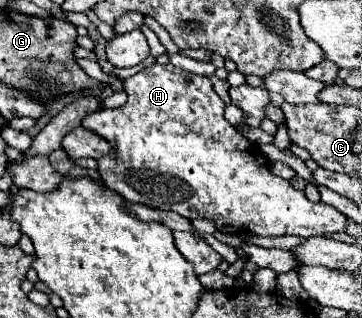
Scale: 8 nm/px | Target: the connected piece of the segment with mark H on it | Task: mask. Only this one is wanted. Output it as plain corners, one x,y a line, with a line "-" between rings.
152,64
152,66
144,66
142,70
138,70
134,76
130,76
128,80
124,80
124,90
128,94
128,102
120,108
114,110
96,110
92,114
88,114
82,120
82,126
86,130
92,130
94,134
98,134
100,138
108,140
112,150
110,154
98,158
98,172
100,178
106,182
108,188
112,188
114,192
118,192
124,200
130,202
138,202
144,204
148,208
158,208
158,210
172,210
188,220
194,218
204,218
204,220
212,220
216,224
216,228
220,232
226,234
242,234
242,232
250,232
250,234
258,234
258,236
300,236
300,238
310,238
316,234
332,234
332,232
344,232
346,230
346,216
342,212
338,212
334,206
324,204
324,202
310,202
302,190
296,190
288,180
274,176
268,170
268,160
264,158
264,154
258,150
256,144
252,144
250,140
246,140
226,118
224,118
224,102
220,100
220,96
212,90
212,82
206,76
198,76
198,74
190,74
184,72
172,64

